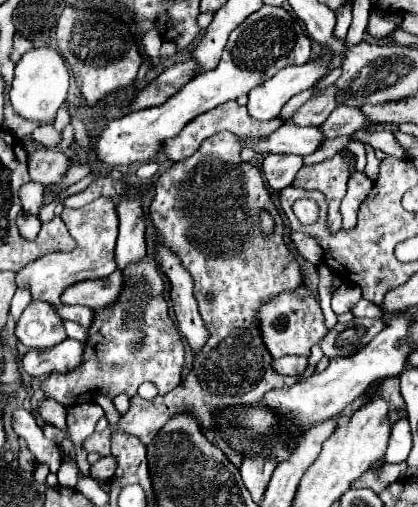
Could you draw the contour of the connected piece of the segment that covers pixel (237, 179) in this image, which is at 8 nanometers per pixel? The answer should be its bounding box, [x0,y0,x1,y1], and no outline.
[119,132,305,444]

